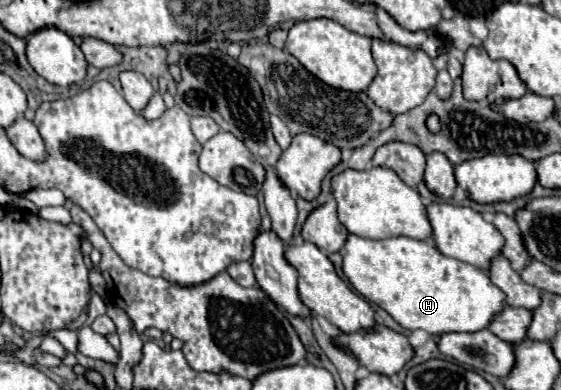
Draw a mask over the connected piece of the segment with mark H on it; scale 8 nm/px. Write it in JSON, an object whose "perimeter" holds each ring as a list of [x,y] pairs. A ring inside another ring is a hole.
{"perimeter":[[[350,233],[342,249],[342,273],[364,299],[380,305],[410,331],[422,329],[430,335],[480,331],[504,307],[504,293],[482,269],[446,257],[432,243],[410,237],[370,241]]]}

